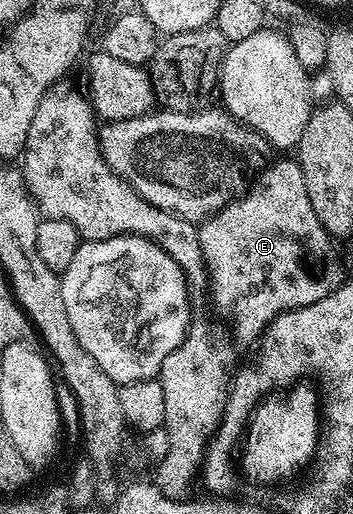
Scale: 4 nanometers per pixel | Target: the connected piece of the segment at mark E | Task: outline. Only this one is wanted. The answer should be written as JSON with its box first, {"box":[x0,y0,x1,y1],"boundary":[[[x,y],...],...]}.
{"box":[198,159,335,345],"boundary":[[[298,159],[279,160],[276,164],[268,163],[266,167],[258,173],[259,181],[255,185],[252,183],[238,198],[231,201],[230,204],[220,208],[214,216],[207,217],[198,225],[199,234],[199,253],[202,256],[202,267],[207,267],[207,280],[211,283],[211,304],[219,311],[219,316],[223,320],[231,323],[231,328],[235,331],[235,336],[243,344],[254,345],[263,335],[263,331],[275,321],[276,316],[292,308],[302,308],[305,304],[311,304],[318,300],[320,296],[327,295],[332,287],[331,276],[335,272],[335,264],[331,259],[335,256],[335,248],[332,237],[321,226],[317,214],[313,214],[313,204],[309,202],[309,194],[305,190],[305,176],[301,174],[301,166]]]}

